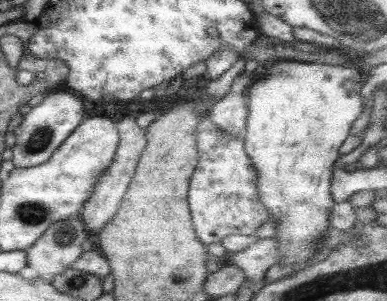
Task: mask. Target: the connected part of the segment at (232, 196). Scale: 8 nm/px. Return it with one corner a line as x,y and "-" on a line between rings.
204,113
195,127
197,163
189,176
186,201
199,243
220,243
226,235
251,236
270,215
259,202
255,168
244,152
241,136
231,137
211,125

